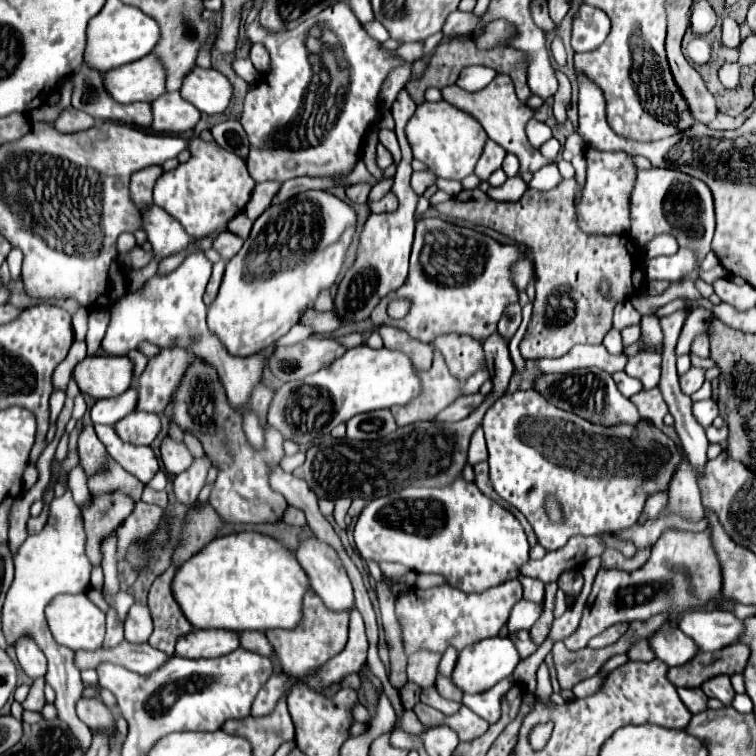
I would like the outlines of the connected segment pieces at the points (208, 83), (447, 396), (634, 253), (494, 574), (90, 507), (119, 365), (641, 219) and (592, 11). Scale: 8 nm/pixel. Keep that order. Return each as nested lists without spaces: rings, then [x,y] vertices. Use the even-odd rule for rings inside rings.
[[[195,67],[195,71],[187,75],[187,83],[183,83],[181,95],[201,113],[217,115],[229,107],[233,99],[233,85],[215,69]]]
[[[435,351],[435,357],[433,357],[433,367],[429,371],[419,371],[419,377],[423,377],[423,395],[419,395],[419,399],[413,399],[411,403],[403,405],[403,407],[393,407],[391,413],[395,415],[395,421],[399,427],[405,427],[405,425],[411,425],[411,423],[417,423],[417,421],[431,421],[439,411],[443,411],[445,407],[449,407],[455,399],[459,397],[465,397],[465,395],[473,395],[479,391],[479,387],[491,379],[489,371],[483,367],[479,371],[475,371],[471,377],[467,379],[457,379],[451,375],[443,355],[439,351]]]
[[[565,179],[559,187],[555,187],[553,191],[547,191],[547,193],[543,193],[543,191],[535,191],[535,189],[527,189],[527,193],[519,199],[519,201],[515,201],[515,203],[499,203],[499,201],[495,201],[495,199],[491,199],[487,193],[483,193],[481,189],[471,189],[471,191],[461,191],[459,195],[455,195],[455,197],[451,197],[449,201],[445,201],[445,203],[439,203],[439,205],[433,205],[433,209],[435,211],[439,211],[439,213],[443,213],[443,215],[447,215],[447,217],[453,217],[453,219],[463,219],[463,221],[469,221],[469,223],[475,223],[475,225],[485,225],[485,227],[491,227],[491,229],[495,229],[495,231],[499,231],[499,233],[503,233],[503,235],[507,235],[509,239],[513,239],[517,245],[523,245],[525,249],[529,249],[531,253],[533,253],[533,263],[535,263],[535,277],[537,277],[537,281],[535,281],[535,291],[537,291],[537,295],[535,295],[535,301],[533,301],[533,315],[531,315],[531,321],[529,321],[529,327],[527,327],[527,333],[525,333],[525,337],[521,339],[521,345],[519,345],[519,351],[521,351],[521,355],[523,355],[523,359],[541,359],[541,357],[563,357],[573,345],[579,345],[579,343],[603,343],[603,337],[611,331],[613,324],[613,307],[615,307],[615,299],[617,297],[633,297],[635,293],[639,293],[639,287],[643,287],[643,277],[645,277],[645,259],[643,259],[643,251],[639,249],[639,247],[635,247],[633,245],[633,241],[631,241],[631,237],[629,235],[589,235],[577,225],[577,221],[571,221],[571,211],[575,211],[575,203],[573,203],[573,195],[575,195],[575,189],[577,189],[577,185],[575,185],[575,179]],[[603,277],[607,277],[609,281],[611,281],[611,295],[615,297],[615,299],[605,299],[605,297],[601,297],[599,295],[599,291],[597,291],[597,285],[599,285],[599,281],[603,279]]]
[[[457,477],[453,483],[437,489],[405,487],[397,493],[373,499],[365,505],[355,523],[355,545],[363,559],[403,563],[415,573],[437,573],[465,593],[479,593],[519,575],[519,567],[529,559],[529,543],[521,523],[501,505],[481,495],[475,483]]]
[[[105,493],[91,497],[91,501],[81,509],[87,531],[87,557],[93,565],[101,565],[103,539],[119,529],[119,525],[131,515],[133,505],[135,503],[123,493]]]
[[[95,355],[85,357],[75,367],[79,389],[93,399],[109,399],[125,393],[133,381],[133,361],[129,357]]]
[[[667,167],[639,169],[629,203],[631,203],[629,235],[633,237],[635,245],[645,245],[659,233],[671,233],[677,237],[679,245],[695,247],[703,257],[711,251],[711,239],[715,231],[715,207],[713,193],[701,179],[695,179],[687,173]]]
[[[583,3],[573,19],[573,39],[571,39],[573,49],[577,53],[595,51],[605,41],[607,33],[609,33],[609,17],[603,11]]]

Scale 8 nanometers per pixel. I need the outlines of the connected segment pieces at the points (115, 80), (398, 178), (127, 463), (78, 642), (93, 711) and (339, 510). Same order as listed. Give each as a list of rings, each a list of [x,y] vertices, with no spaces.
[[[147,55],[127,67],[107,71],[107,91],[119,99],[119,103],[131,101],[155,101],[167,93],[167,73],[157,55]]]
[[[403,89],[393,107],[393,119],[395,119],[395,133],[401,145],[401,153],[403,159],[397,165],[397,173],[395,173],[395,183],[393,183],[393,191],[397,193],[399,199],[399,207],[391,213],[381,213],[381,215],[371,215],[361,231],[361,243],[359,243],[359,251],[357,251],[357,261],[351,269],[347,269],[345,277],[339,283],[337,289],[337,297],[335,297],[335,313],[339,315],[341,321],[345,319],[367,319],[371,315],[371,311],[375,309],[375,305],[391,291],[399,289],[407,277],[407,267],[409,267],[409,253],[411,253],[411,245],[413,245],[413,233],[415,233],[415,205],[417,205],[417,195],[411,191],[409,179],[411,179],[411,161],[413,161],[413,151],[411,145],[407,141],[405,135],[405,125],[411,119],[411,115],[415,113],[417,105],[413,103],[413,99],[409,97],[409,93]]]
[[[95,425],[97,437],[105,445],[107,453],[131,475],[135,475],[141,483],[149,483],[153,475],[159,471],[159,459],[151,447],[139,447],[133,443],[121,441],[115,427],[111,425]]]
[[[59,595],[59,599],[47,607],[47,619],[55,641],[63,647],[69,647],[73,651],[95,651],[103,645],[105,613],[95,607],[87,595]]]
[[[91,697],[91,699],[79,699],[77,703],[77,717],[89,725],[91,729],[107,729],[107,733],[111,733],[111,727],[115,727],[115,717],[111,713],[111,709],[107,709],[101,699]]]
[[[337,499],[335,501],[335,521],[345,529],[345,515],[347,515],[347,509],[349,509],[349,505],[351,505],[351,499]]]

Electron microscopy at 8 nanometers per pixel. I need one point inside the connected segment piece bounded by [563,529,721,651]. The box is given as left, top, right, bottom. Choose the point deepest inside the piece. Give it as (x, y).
(682, 572)

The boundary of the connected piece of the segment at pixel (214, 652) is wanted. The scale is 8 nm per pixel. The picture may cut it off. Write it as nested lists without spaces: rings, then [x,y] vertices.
[[[197,629],[179,639],[175,655],[185,659],[217,659],[235,649],[239,649],[239,633],[223,629]]]

